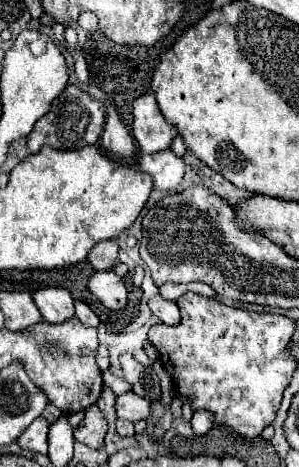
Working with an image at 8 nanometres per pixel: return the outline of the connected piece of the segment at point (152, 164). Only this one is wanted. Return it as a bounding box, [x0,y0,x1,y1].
[139,148,185,190]

